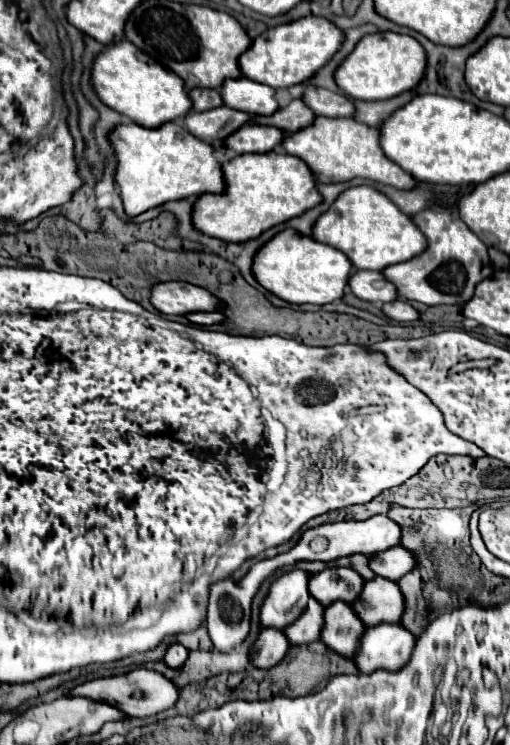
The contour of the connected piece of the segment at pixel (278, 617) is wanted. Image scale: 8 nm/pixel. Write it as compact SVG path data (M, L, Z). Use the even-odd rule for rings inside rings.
M292 570L280 576L268 590L264 604L260 608L260 628L284 630L292 624L306 608L310 574L302 570Z

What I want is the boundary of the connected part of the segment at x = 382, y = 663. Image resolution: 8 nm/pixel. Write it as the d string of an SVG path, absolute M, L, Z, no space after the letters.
M398 622L368 628L360 648L356 648L352 662L360 674L376 670L400 670L414 648L416 638Z

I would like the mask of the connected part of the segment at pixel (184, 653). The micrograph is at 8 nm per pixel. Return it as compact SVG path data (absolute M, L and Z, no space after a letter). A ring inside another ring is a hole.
M172 644L164 654L164 664L170 668L182 668L188 658L188 650L182 644Z

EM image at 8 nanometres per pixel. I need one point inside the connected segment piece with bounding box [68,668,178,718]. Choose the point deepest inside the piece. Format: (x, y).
(140, 693)

